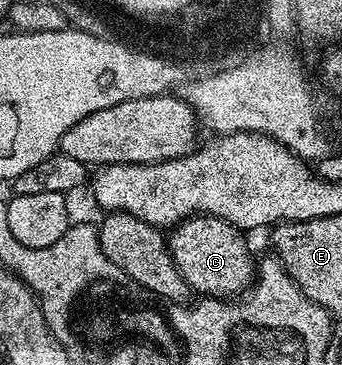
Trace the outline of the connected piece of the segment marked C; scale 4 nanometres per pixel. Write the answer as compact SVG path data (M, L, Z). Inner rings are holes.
M191 216L172 229L169 252L194 293L201 292L197 294L209 298L236 298L252 285L255 260L253 264L253 256L241 236L244 235L233 225L214 216Z

